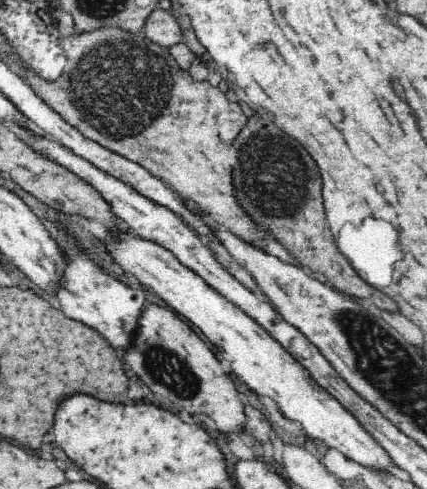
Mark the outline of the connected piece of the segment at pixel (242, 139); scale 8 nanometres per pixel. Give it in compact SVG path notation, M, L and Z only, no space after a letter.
M255 113L248 117L247 123L239 132L239 137L235 139L235 149L239 149L239 155L236 154L237 164L231 165L233 179L237 181L235 183L235 198L237 198L239 206L243 207L243 210L247 211L247 214L254 220L254 223L257 223L260 229L269 230L272 233L271 238L281 243L291 254L295 254L299 263L307 267L311 273L321 273L331 284L335 285L335 289L338 291L350 296L365 298L383 311L397 312L398 305L395 301L361 279L347 257L336 247L330 226L325 221L319 169L317 169L315 161L309 157L309 153L303 149L303 145L299 145L293 137L289 137L281 129L277 129L273 122L261 119L259 114Z

